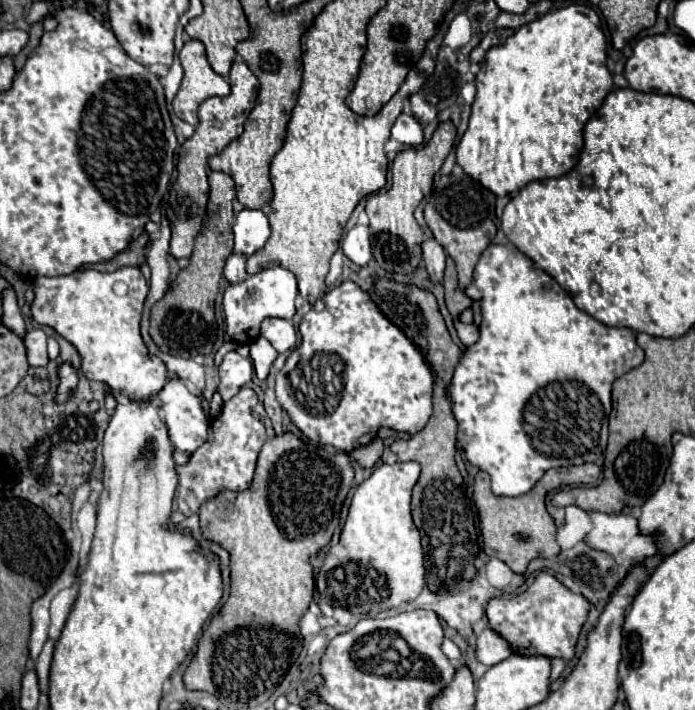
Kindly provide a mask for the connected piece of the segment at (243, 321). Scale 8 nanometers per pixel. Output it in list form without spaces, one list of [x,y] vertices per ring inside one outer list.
[[[280,266],[252,274],[238,284],[230,284],[224,290],[224,300],[222,300],[228,336],[238,344],[254,342],[260,334],[260,324],[264,318],[290,320],[296,314],[296,308],[294,308],[296,296],[298,296],[296,278],[292,276],[292,272],[288,272],[286,268],[280,268]]]

